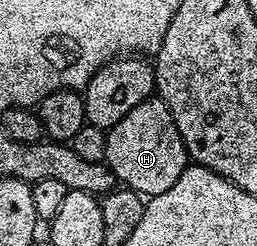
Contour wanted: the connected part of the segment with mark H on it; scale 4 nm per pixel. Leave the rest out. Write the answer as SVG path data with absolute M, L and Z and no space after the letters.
M148 99L137 103L121 123L106 130L105 163L113 171L120 186L132 189L134 193L150 199L169 191L177 179L181 179L189 164L187 148L173 123L169 107L158 99Z

